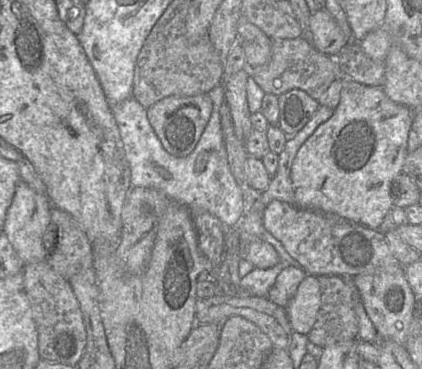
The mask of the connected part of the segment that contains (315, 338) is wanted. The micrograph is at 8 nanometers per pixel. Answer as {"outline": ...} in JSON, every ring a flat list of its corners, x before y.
{"outline":[[316,276,321,292,321,306,316,321,307,334,311,343,325,348,349,340,358,339,358,319,355,312,358,301,361,301,359,291,353,276]]}

